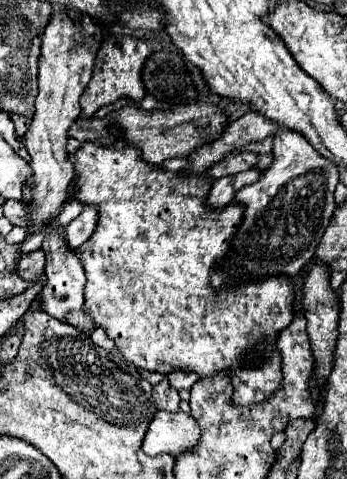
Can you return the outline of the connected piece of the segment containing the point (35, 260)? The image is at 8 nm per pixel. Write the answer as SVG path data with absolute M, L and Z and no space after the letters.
M39 248L37 252L31 252L31 254L23 254L21 260L19 260L19 266L17 266L17 274L25 280L31 280L31 282L39 282L45 278L45 252Z

